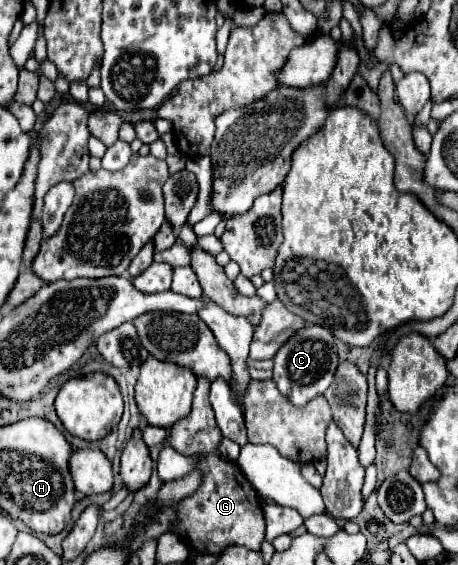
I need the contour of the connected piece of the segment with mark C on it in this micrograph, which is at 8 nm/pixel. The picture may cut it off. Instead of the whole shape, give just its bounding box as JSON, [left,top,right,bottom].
[272,325,338,405]

